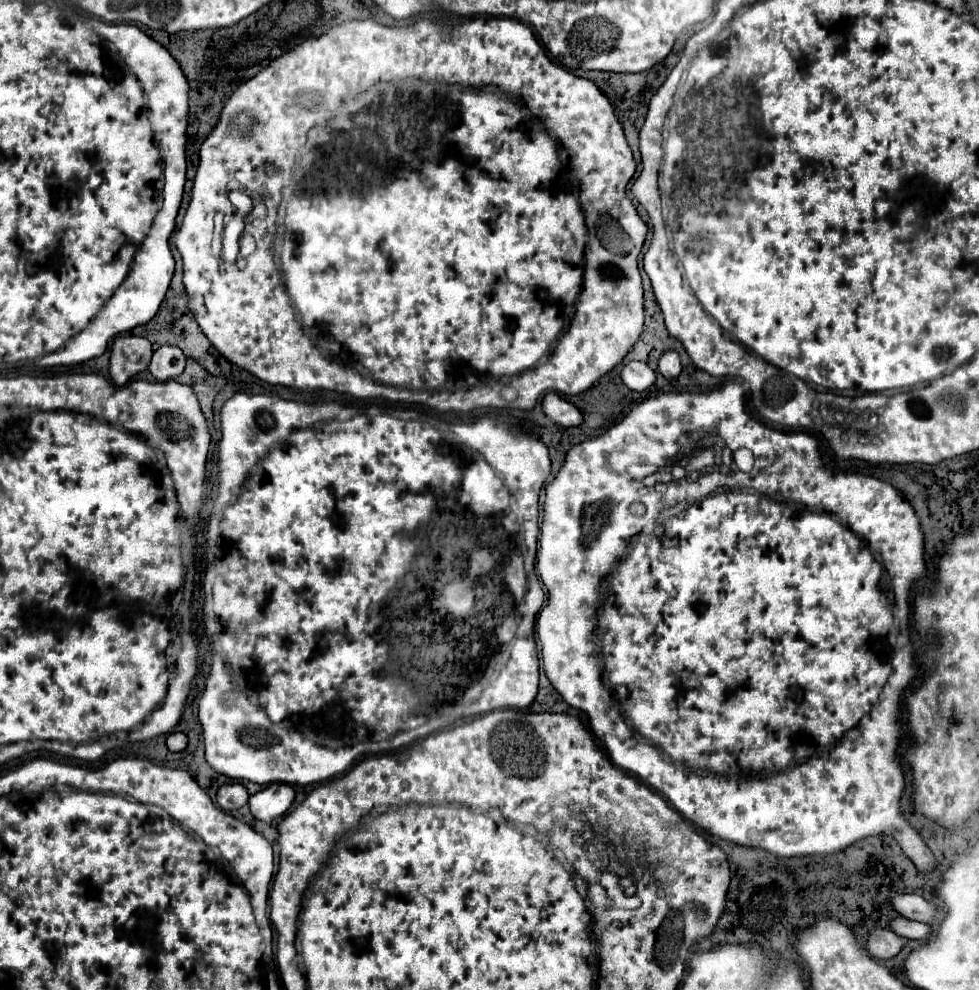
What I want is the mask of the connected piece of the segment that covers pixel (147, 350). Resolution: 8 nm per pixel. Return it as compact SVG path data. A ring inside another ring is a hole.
M122 335L112 345L110 377L116 385L124 385L132 375L144 371L152 357L152 345L146 337Z

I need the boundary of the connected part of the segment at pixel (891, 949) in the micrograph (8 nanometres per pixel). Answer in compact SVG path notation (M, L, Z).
M874 929L868 937L868 951L876 959L890 959L904 947L904 937L890 929Z

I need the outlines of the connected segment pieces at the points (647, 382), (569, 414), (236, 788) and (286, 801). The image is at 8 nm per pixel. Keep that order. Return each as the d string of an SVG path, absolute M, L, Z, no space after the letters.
M632 361L632 363L624 365L622 381L632 391L646 391L648 387L652 387L656 383L656 373L646 363Z
M548 393L542 401L542 409L544 413L554 421L558 423L560 427L576 427L582 423L582 413L568 401L564 401L560 395L556 393Z
M232 783L232 785L222 785L220 791L218 791L218 797L216 797L220 809L224 811L234 811L234 809L240 809L242 805L246 805L248 801L248 791L244 785L240 783Z
M270 783L262 791L254 793L248 801L250 811L256 819L274 821L280 819L294 801L294 789L284 783Z

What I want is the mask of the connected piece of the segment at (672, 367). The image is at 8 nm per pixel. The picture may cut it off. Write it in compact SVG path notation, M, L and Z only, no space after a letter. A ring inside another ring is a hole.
M668 351L660 357L658 369L666 379L676 379L680 375L680 357L674 351Z

